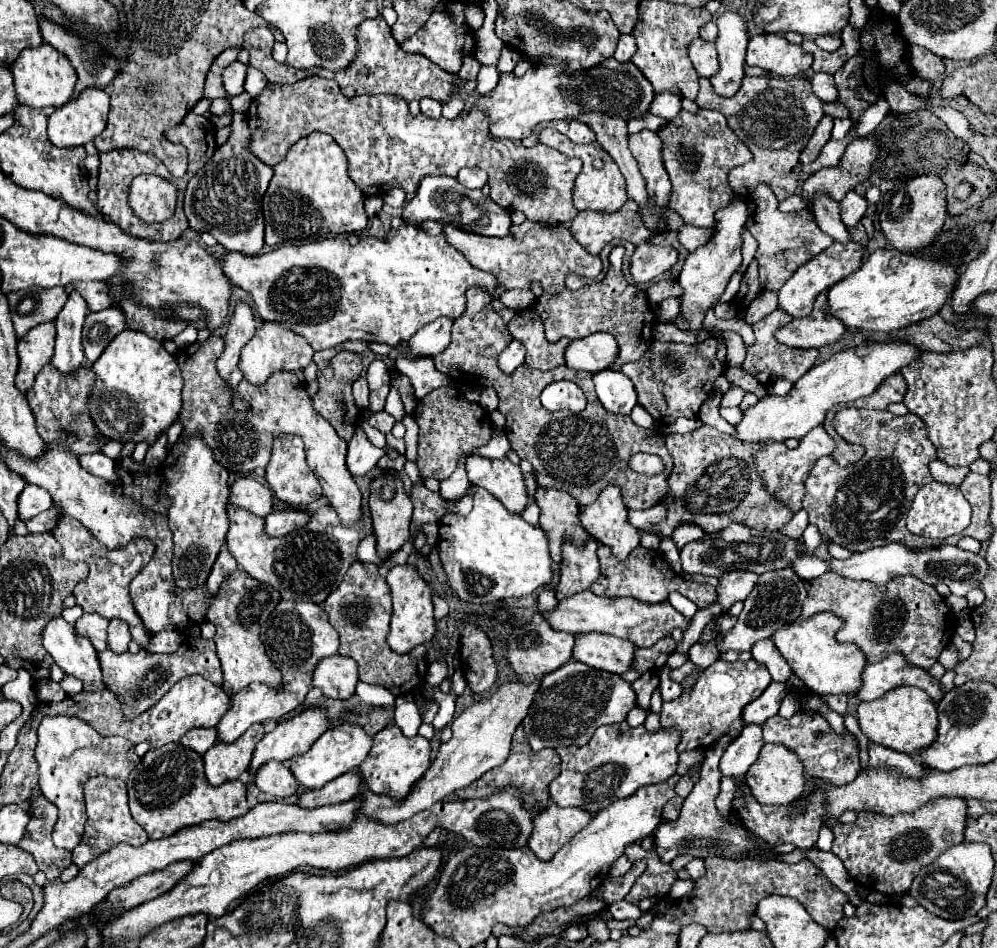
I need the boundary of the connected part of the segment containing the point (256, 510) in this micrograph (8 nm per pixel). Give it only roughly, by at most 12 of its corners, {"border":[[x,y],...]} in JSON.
{"border":[[237,478],[229,502],[261,518],[273,510],[273,494],[253,478]]}

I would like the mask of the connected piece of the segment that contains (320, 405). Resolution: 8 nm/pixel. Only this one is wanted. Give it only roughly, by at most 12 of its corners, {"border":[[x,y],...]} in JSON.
{"border":[[339,352],[317,372],[311,398],[349,442],[361,410],[351,384],[361,376],[359,354]]}

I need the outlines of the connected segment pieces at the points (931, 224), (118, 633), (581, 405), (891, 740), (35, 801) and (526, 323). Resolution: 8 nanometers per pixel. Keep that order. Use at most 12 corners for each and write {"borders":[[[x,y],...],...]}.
{"borders":[[[939,178],[881,196],[879,226],[899,252],[931,246],[947,218]],[[113,618],[107,628],[107,646],[115,654],[127,652],[129,630]],[[570,380],[549,384],[541,392],[547,410],[579,414],[583,391]],[[897,686],[861,702],[861,732],[913,754],[933,742],[937,708],[927,692]],[[31,798],[31,822],[19,848],[47,880],[71,864],[71,852],[51,840],[57,806]],[[525,308],[515,312],[509,332],[537,370],[563,366],[569,338],[549,344],[543,322]]]}

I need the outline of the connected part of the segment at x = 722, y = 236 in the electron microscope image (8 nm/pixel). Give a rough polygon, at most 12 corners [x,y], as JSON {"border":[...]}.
{"border":[[735,196],[715,214],[711,240],[679,274],[691,328],[715,306],[741,264],[747,204]]}

